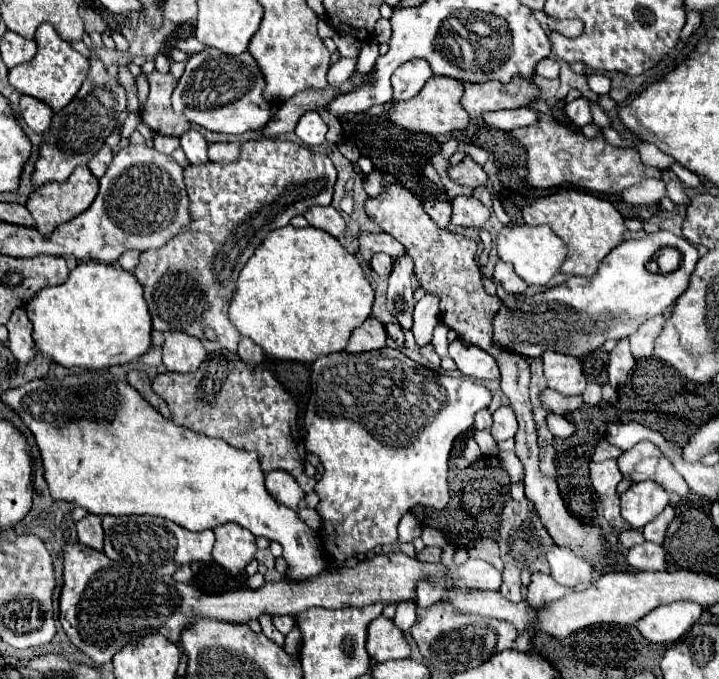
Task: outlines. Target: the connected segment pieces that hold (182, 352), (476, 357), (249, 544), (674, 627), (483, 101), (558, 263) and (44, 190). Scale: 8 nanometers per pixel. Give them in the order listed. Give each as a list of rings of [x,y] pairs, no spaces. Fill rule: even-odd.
[[[164,333],[166,341],[162,345],[164,367],[174,373],[194,373],[206,359],[206,349],[196,337],[184,333]]]
[[[456,339],[450,343],[450,357],[466,377],[474,377],[480,381],[498,381],[500,369],[492,355],[474,345],[466,345],[464,341]]]
[[[224,523],[214,529],[216,545],[212,557],[218,565],[232,573],[240,573],[256,553],[256,541],[250,531],[236,523]]]
[[[676,601],[650,611],[636,623],[636,627],[652,643],[676,643],[698,623],[700,615],[702,607],[694,601]]]
[[[496,81],[488,83],[464,83],[462,105],[470,117],[480,117],[482,111],[498,111],[498,109],[518,109],[532,99],[538,97],[538,91],[528,81],[510,81],[508,85],[500,85]]]
[[[504,227],[498,235],[498,257],[506,263],[514,265],[514,271],[528,283],[528,285],[546,285],[562,267],[568,255],[568,247],[550,227]]]
[[[76,167],[74,173],[64,183],[46,183],[38,191],[34,191],[28,197],[26,207],[28,207],[30,215],[34,217],[34,227],[42,235],[50,235],[60,223],[66,223],[66,221],[74,219],[76,215],[80,215],[82,211],[86,211],[92,205],[92,201],[96,199],[96,195],[98,195],[98,179],[92,177],[88,167]]]

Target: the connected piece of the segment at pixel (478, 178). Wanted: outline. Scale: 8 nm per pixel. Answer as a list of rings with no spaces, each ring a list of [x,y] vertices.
[[[464,157],[464,161],[450,167],[448,175],[454,183],[466,185],[466,187],[472,187],[472,189],[486,185],[486,181],[488,181],[488,175],[484,173],[484,169],[472,157]]]

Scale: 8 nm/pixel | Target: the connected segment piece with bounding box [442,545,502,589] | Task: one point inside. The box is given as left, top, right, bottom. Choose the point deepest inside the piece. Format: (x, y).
(474, 573)

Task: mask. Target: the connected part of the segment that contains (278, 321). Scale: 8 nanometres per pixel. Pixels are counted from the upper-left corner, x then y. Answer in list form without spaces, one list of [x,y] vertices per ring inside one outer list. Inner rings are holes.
[[[280,227],[276,229],[274,233],[270,233],[262,245],[254,251],[254,255],[248,259],[248,263],[244,265],[244,269],[240,271],[240,277],[236,281],[236,291],[234,291],[234,297],[230,301],[230,309],[228,309],[228,319],[234,323],[234,327],[240,331],[242,337],[248,337],[252,339],[256,345],[262,347],[262,351],[272,357],[272,359],[290,359],[290,361],[302,361],[302,363],[312,363],[316,361],[320,355],[328,355],[328,353],[336,353],[336,351],[342,351],[348,343],[348,337],[350,333],[360,327],[368,317],[370,317],[370,311],[372,311],[372,303],[374,303],[374,291],[358,263],[358,259],[354,255],[350,255],[340,243],[338,239],[334,239],[330,233],[322,231],[322,229],[316,229],[316,227]]]

